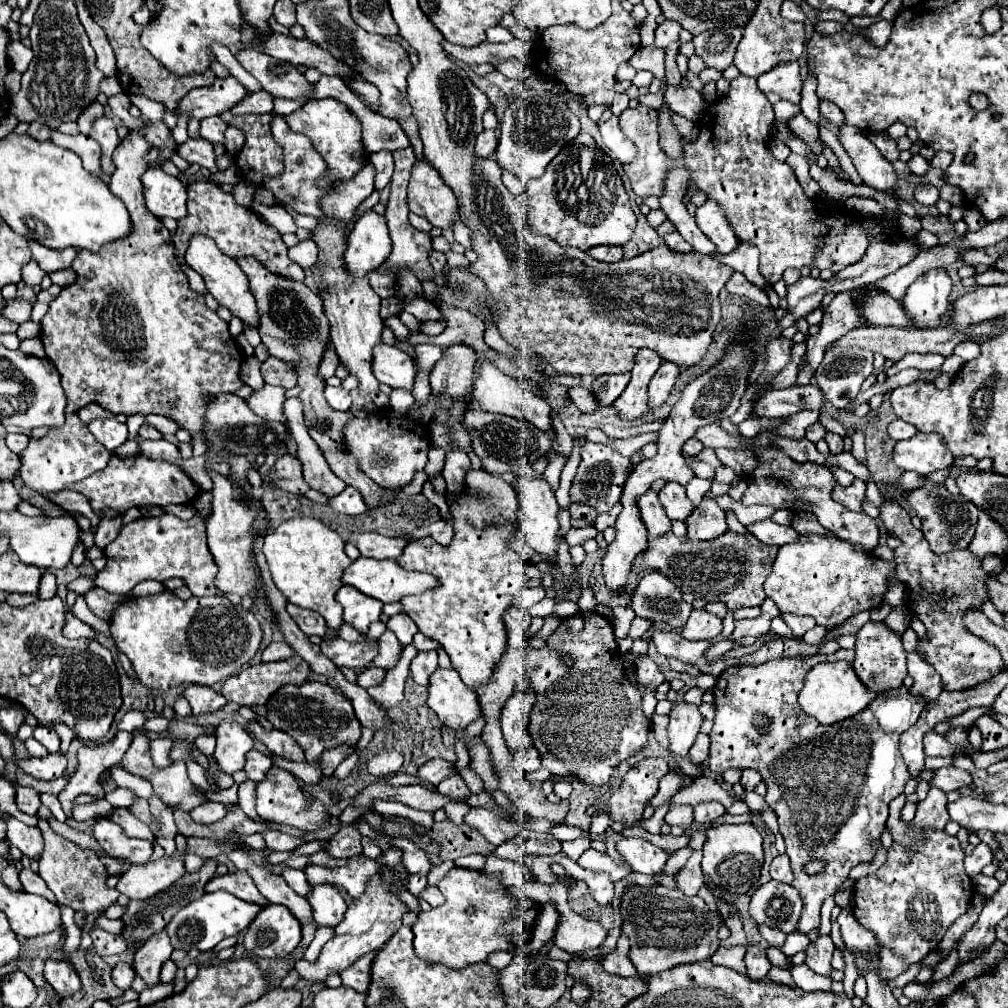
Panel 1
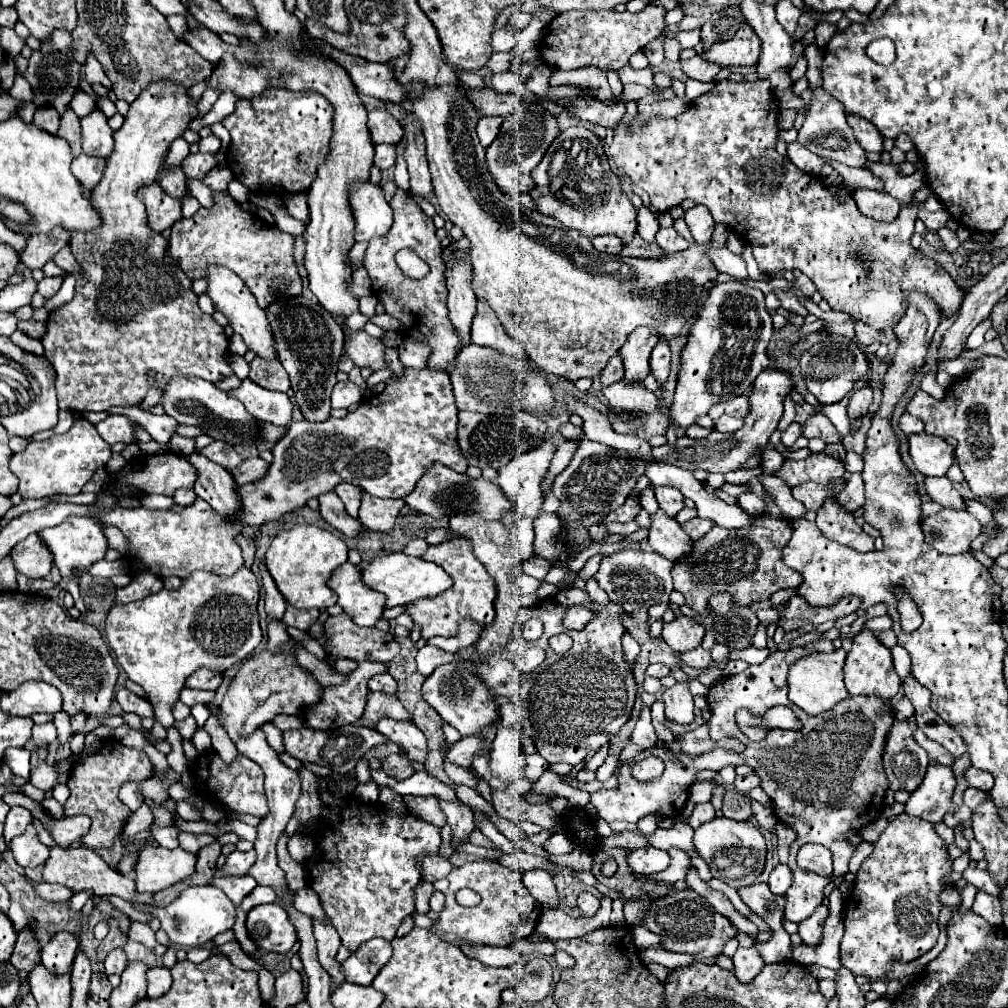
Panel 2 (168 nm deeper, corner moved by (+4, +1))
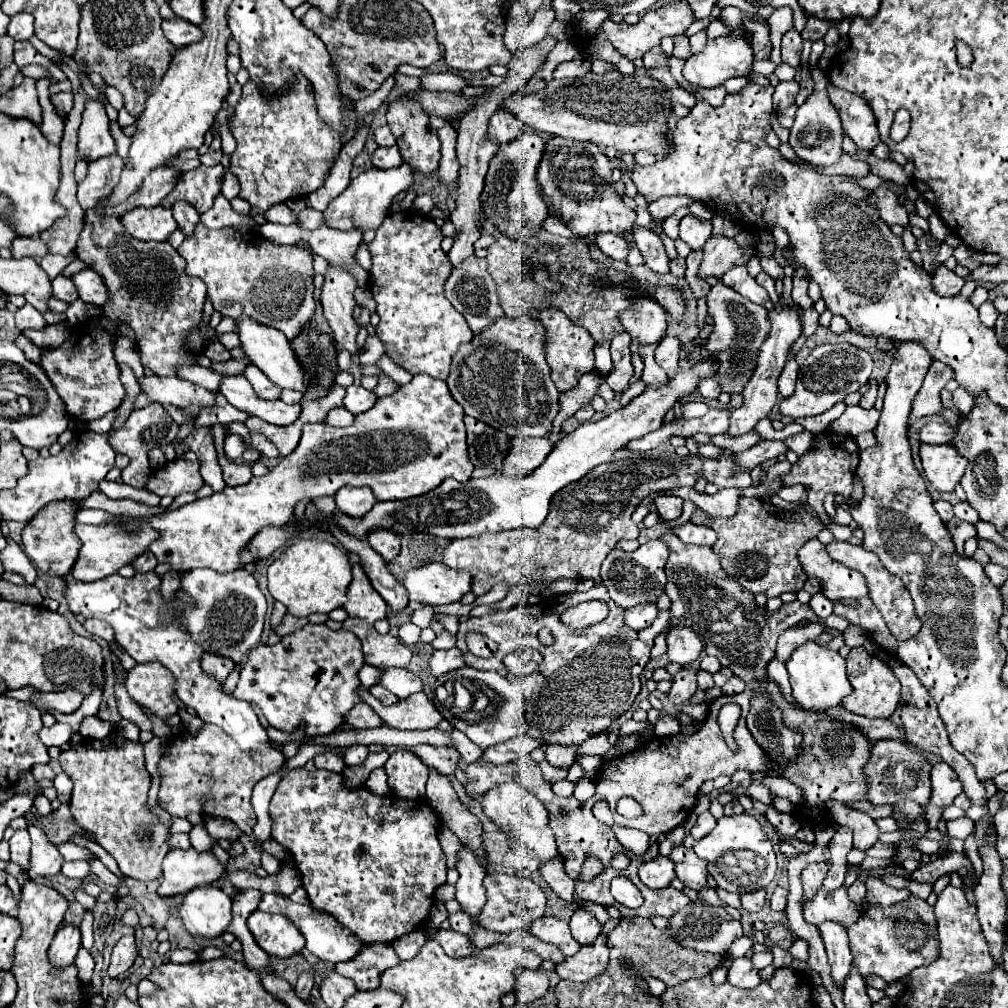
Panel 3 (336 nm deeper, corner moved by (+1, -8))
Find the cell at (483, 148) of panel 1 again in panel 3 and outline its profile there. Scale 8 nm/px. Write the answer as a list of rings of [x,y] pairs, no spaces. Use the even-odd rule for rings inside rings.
[[[498,108],[494,112],[494,116],[490,118],[488,132],[494,140],[498,140],[500,144],[506,144],[512,138],[516,138],[522,132],[522,128],[524,128],[524,124],[522,124],[522,118],[518,118],[518,114]]]

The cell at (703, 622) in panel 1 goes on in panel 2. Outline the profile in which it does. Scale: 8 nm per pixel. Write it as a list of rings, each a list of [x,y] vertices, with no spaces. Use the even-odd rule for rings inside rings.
[[[677,613],[673,621],[663,623],[663,639],[675,653],[683,653],[699,647],[703,641],[703,635],[705,635],[705,629],[693,619],[685,617],[683,613]]]

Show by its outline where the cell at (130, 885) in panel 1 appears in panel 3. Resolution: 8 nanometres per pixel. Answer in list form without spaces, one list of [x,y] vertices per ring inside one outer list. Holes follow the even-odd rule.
[[[172,848],[164,858],[160,896],[176,896],[192,890],[194,886],[214,884],[226,874],[226,864],[214,852],[196,852],[194,848]]]

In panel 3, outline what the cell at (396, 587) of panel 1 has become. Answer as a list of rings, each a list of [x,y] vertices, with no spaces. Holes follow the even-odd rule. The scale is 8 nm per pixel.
[[[432,562],[428,566],[406,572],[402,584],[410,594],[410,602],[416,600],[426,604],[450,604],[458,602],[466,592],[470,592],[472,576],[462,570],[452,570],[442,562]]]

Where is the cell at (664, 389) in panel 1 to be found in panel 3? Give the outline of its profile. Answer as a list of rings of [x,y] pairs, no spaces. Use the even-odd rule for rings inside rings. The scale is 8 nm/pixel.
[[[664,336],[656,348],[658,366],[662,366],[668,376],[674,376],[678,360],[680,360],[680,340],[676,336]]]

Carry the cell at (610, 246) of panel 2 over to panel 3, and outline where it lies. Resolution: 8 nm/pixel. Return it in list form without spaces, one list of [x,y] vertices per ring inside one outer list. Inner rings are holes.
[[[602,232],[602,234],[596,236],[596,242],[598,242],[598,248],[606,256],[610,256],[614,260],[626,260],[630,248],[628,248],[628,244],[626,244],[626,240],[622,236],[616,236],[616,234],[610,234],[610,232]]]

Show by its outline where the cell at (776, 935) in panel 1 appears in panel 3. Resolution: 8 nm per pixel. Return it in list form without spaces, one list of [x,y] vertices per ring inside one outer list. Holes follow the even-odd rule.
[[[684,844],[674,846],[670,852],[670,860],[674,862],[674,872],[684,882],[684,886],[700,890],[706,884],[706,860],[698,858],[692,848],[686,848]]]

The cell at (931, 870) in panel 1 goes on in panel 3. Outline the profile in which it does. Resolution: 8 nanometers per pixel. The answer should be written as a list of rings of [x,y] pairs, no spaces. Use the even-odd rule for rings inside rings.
[[[910,896],[890,908],[864,908],[858,922],[848,928],[850,950],[854,956],[854,966],[860,974],[870,972],[882,976],[886,982],[904,978],[910,970],[934,962],[938,956],[938,930],[934,910],[926,900]]]

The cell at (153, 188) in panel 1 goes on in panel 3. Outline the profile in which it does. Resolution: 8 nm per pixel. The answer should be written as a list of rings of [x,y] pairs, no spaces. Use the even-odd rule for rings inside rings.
[[[162,206],[130,210],[120,218],[120,222],[130,236],[144,242],[162,242],[178,228],[172,218],[172,210],[166,210]]]

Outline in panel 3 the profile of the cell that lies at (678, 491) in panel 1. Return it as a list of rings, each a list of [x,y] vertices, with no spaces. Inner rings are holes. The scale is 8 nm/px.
[[[660,496],[654,502],[662,520],[674,520],[682,514],[682,498],[678,496]]]

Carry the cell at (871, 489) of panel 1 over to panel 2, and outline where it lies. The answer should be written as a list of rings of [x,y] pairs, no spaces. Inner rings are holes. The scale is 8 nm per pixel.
[[[866,412],[862,417],[861,429],[859,429],[855,435],[848,434],[842,440],[846,451],[853,450],[860,456],[862,456],[865,451],[866,436],[868,429],[871,426],[871,417],[869,412]]]

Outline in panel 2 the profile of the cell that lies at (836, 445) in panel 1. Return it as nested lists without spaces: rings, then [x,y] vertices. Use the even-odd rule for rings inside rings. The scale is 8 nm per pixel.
[[[821,413],[813,415],[813,417],[803,425],[803,435],[805,435],[807,439],[819,437],[819,439],[823,439],[825,443],[837,443],[837,441],[841,441],[841,437],[839,437],[835,425],[833,425],[825,415],[821,415]]]

